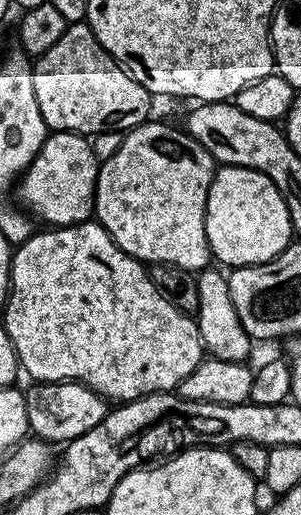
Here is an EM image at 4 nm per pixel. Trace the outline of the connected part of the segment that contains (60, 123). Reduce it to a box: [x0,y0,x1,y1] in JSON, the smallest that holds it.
[33,22,155,136]

